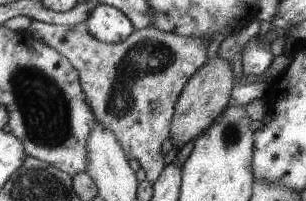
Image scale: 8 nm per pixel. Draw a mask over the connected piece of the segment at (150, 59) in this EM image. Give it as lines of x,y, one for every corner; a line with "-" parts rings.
30,21
26,30
32,37
42,41
46,46
62,54
78,73
78,82
87,99
95,122
114,134
126,158
134,158
145,172
145,180
153,182
170,156
162,154
160,146
168,138
170,119
174,112
174,103
188,78
206,62
208,38
196,36
178,36
174,32
164,32
153,28
134,29
132,34
119,43
106,44
88,34
86,24
78,22
72,26

